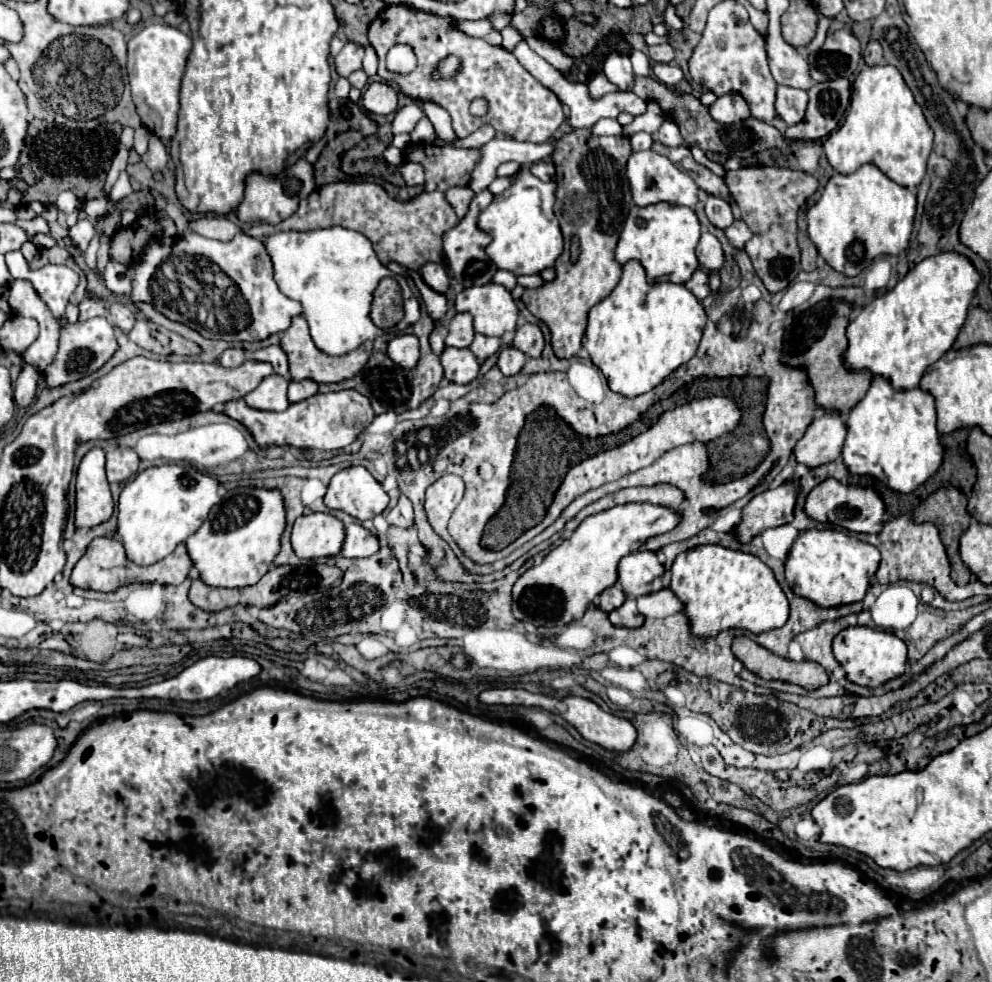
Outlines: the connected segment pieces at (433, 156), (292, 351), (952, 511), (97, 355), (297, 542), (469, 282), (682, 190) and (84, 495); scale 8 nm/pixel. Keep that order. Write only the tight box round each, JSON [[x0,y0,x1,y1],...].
[[406,145,480,191],[280,317,370,383],[912,487,970,585],[44,317,118,387],[290,513,344,559],[444,189,498,287],[626,151,698,207],[76,449,114,527]]

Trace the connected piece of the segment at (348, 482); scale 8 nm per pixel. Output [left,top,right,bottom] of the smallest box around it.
[324,467,388,521]

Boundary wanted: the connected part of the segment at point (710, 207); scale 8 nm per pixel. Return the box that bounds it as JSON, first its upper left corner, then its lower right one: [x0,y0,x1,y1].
[704,195,734,229]

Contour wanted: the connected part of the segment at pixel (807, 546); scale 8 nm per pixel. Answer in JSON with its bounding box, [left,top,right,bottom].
[785,529,880,607]

